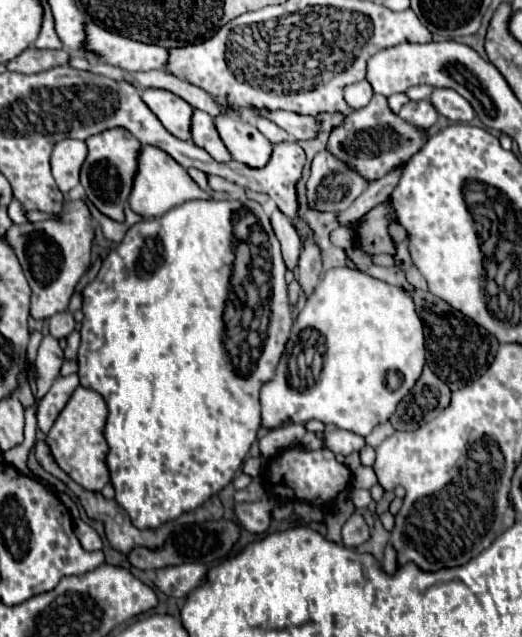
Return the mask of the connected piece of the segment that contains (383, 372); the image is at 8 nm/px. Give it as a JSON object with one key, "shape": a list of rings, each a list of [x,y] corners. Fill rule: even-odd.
{"shape":[[[329,269],[297,315],[275,377],[263,385],[261,427],[275,429],[283,423],[307,423],[311,419],[319,419],[325,425],[333,423],[339,429],[365,437],[377,423],[383,423],[393,415],[399,401],[415,385],[423,371],[426,352],[424,325],[415,311],[411,295],[381,279],[361,273],[359,269]]]}

